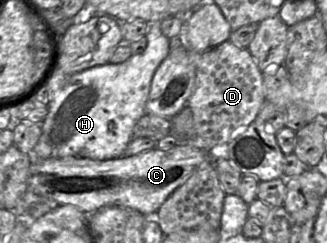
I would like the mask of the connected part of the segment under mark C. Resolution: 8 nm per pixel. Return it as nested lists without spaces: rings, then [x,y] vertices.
[[[179,143],[169,150],[161,150],[156,147],[136,155],[121,156],[108,160],[94,160],[80,156],[34,160],[32,156],[28,188],[50,203],[57,205],[71,204],[87,215],[93,214],[104,207],[117,206],[138,211],[147,220],[152,220],[156,218],[157,210],[173,191],[182,185],[199,165],[211,159],[212,157],[208,150],[186,143]]]

